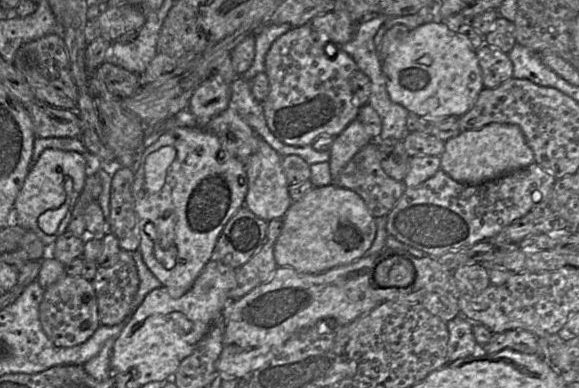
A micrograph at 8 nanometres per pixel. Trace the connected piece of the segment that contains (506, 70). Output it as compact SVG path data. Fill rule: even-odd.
M485 43L476 55L484 88L495 88L513 77L513 64L507 53Z

